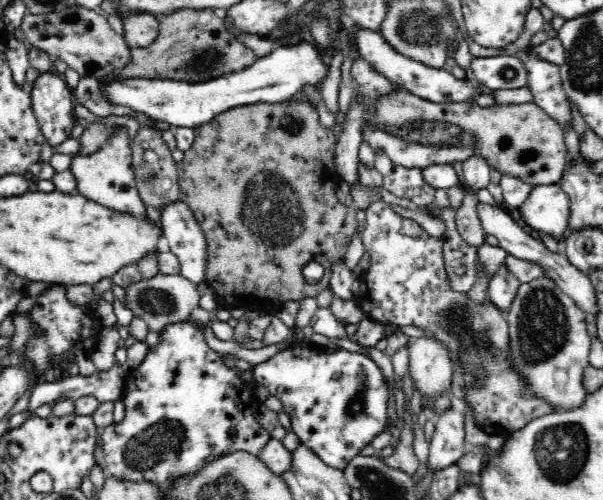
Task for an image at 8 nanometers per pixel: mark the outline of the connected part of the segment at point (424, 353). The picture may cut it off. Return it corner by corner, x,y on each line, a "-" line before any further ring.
424,335
419,337
414,341
414,343
409,346
409,370
413,380
413,383
417,385
420,393
425,393
429,396
428,398
428,409
429,409
429,399
432,397
433,393
438,393
441,389
448,388
450,390
449,395
452,393
450,387
450,381
453,377
452,369
453,369
453,361
452,356
450,356
450,350
448,350
448,344
446,342
442,342
438,336
430,336

